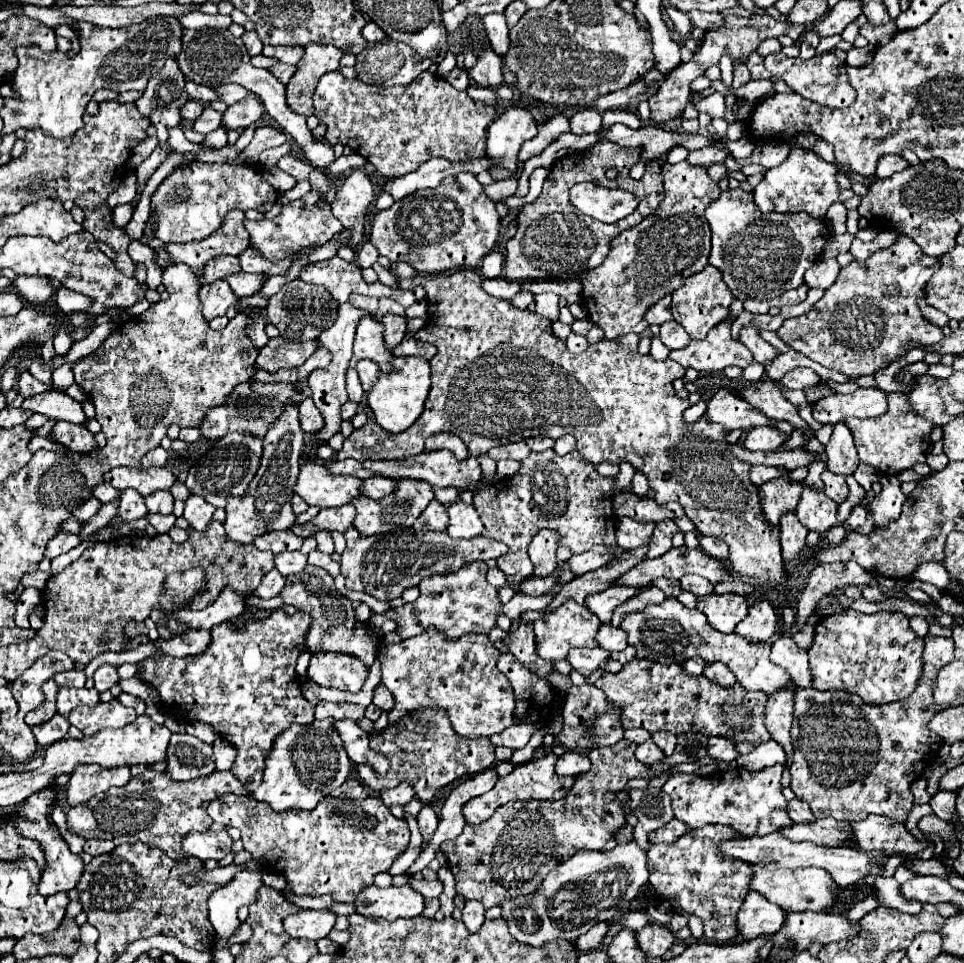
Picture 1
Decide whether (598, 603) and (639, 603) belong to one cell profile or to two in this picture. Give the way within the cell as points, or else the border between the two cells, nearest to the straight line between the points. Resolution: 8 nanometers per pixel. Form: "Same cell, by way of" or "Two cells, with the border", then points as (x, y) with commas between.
Two cells, with the border (611, 623), (616, 608), (638, 596), (641, 589)

